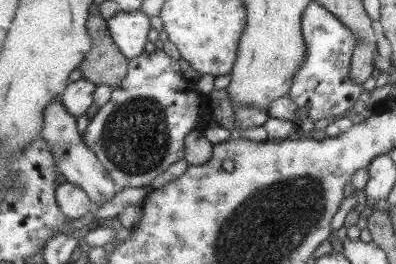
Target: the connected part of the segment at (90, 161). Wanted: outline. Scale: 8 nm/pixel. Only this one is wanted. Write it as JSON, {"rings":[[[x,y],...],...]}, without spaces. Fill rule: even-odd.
{"rings":[[[61,97],[47,107],[44,127],[39,136],[43,140],[47,140],[55,162],[59,166],[59,172],[65,178],[66,183],[77,185],[79,189],[83,189],[83,192],[90,196],[90,200],[95,202],[97,207],[111,201],[118,188],[113,184],[114,181],[111,180],[103,166],[97,162],[98,158],[95,158],[91,150],[83,145],[83,140],[79,138],[77,128],[75,128],[75,116],[66,111]]]}

